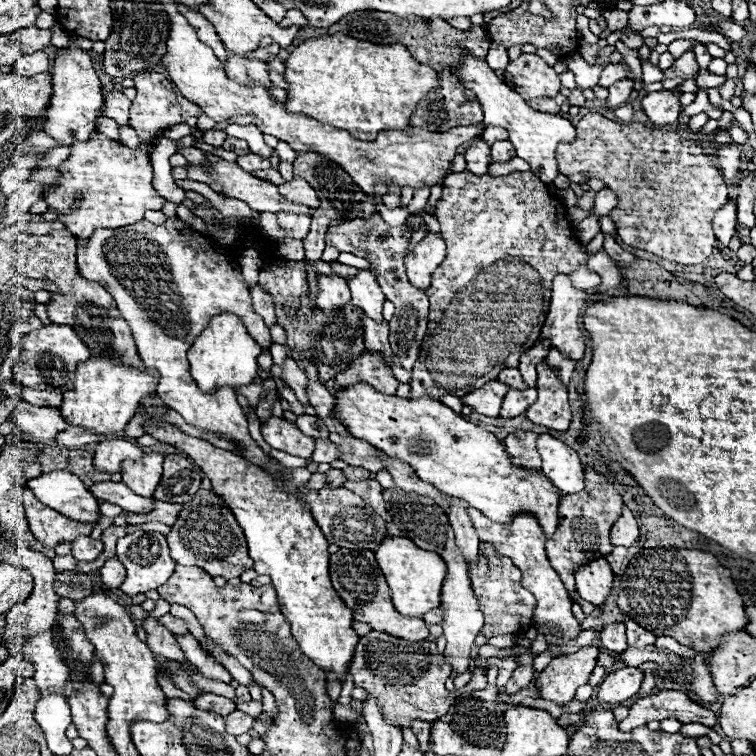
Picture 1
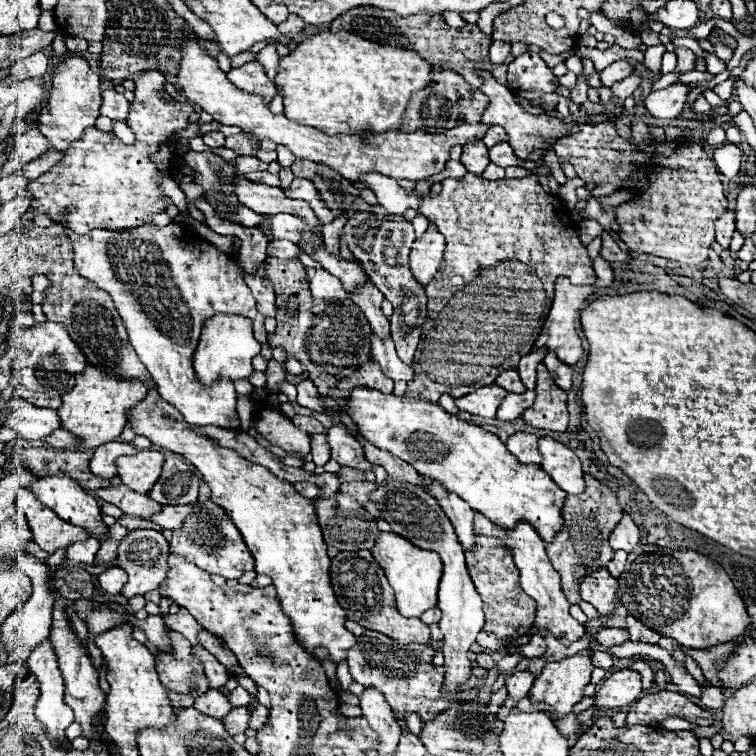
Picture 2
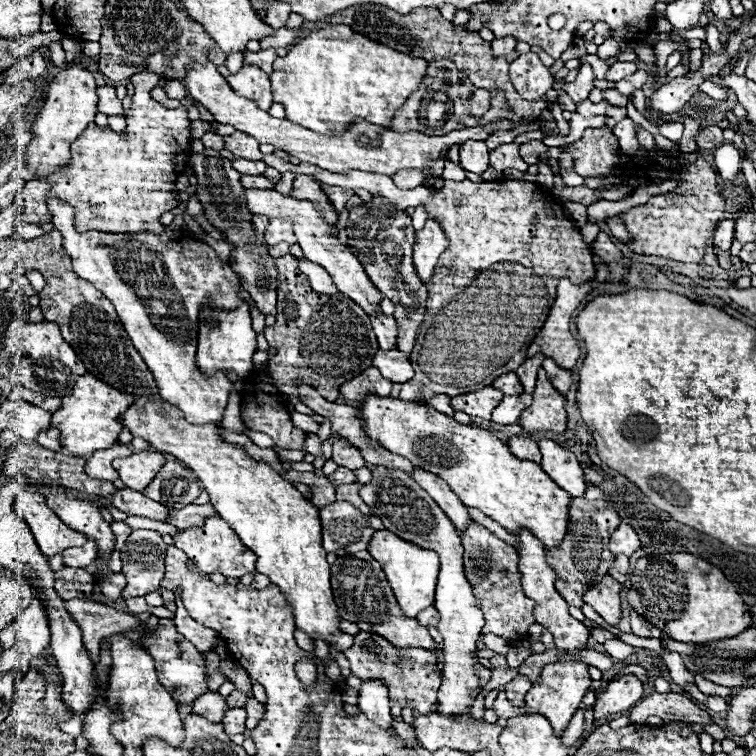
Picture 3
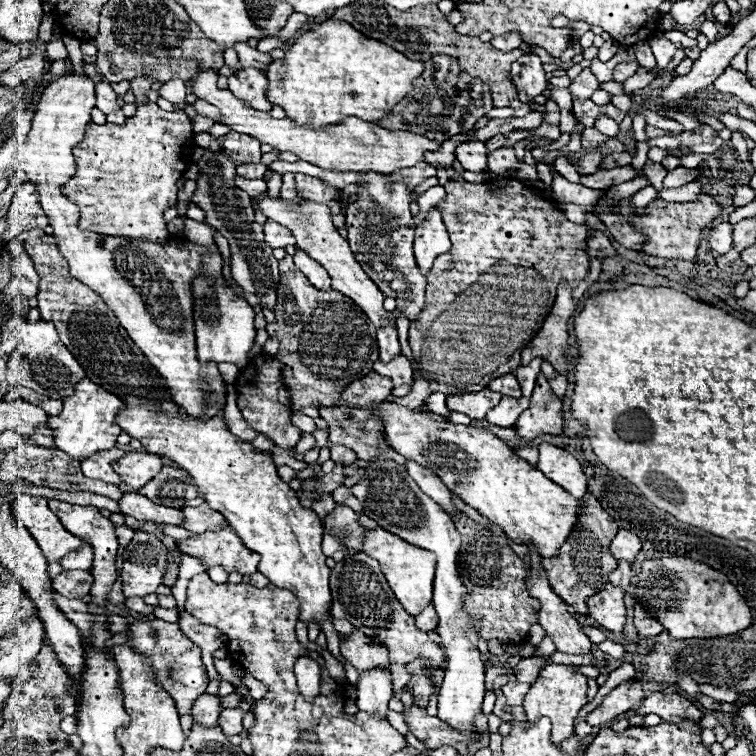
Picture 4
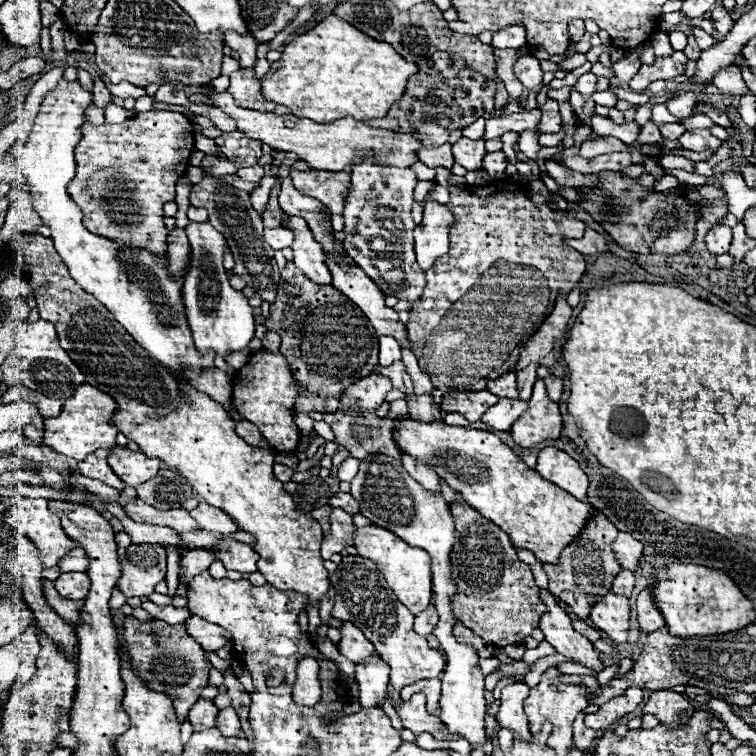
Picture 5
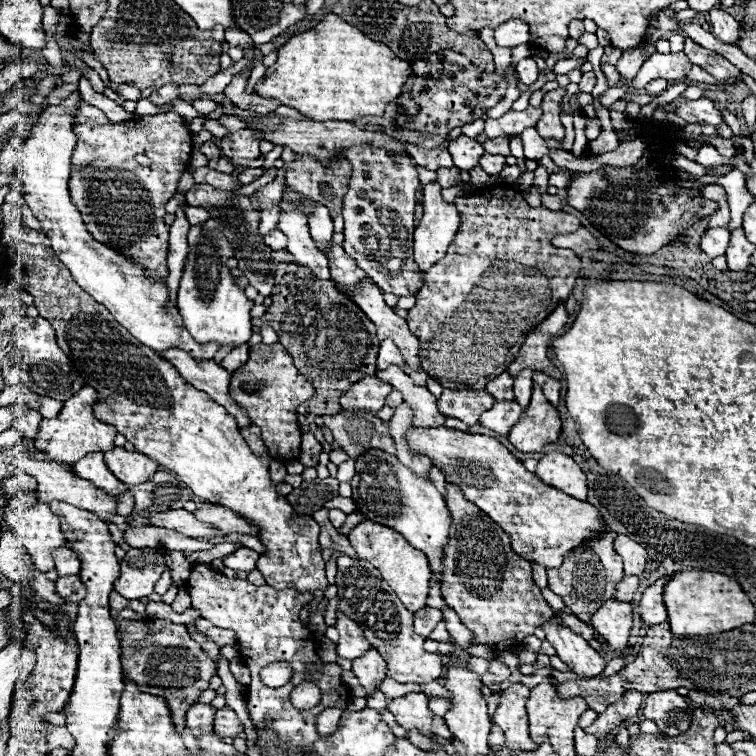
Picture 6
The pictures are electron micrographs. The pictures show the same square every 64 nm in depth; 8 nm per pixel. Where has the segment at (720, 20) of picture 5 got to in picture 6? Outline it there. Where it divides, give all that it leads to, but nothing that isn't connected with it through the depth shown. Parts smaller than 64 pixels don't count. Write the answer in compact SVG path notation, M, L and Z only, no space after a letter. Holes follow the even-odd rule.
M712 8L710 10L710 24L712 24L712 34L716 38L720 38L724 44L734 44L738 40L740 22L732 14L728 14L720 8Z

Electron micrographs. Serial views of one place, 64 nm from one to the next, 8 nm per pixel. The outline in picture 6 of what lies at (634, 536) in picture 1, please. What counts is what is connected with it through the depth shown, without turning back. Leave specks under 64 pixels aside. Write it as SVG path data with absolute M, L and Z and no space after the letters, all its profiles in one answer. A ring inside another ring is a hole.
M618 534L614 540L614 550L624 562L624 574L626 576L640 576L646 568L646 550L630 540L624 534Z

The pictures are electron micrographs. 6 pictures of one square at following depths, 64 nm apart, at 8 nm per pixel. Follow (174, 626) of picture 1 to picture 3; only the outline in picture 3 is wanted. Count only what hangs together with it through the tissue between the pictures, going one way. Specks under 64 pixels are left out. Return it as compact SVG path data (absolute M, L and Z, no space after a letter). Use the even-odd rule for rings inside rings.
M175 591L174 594L176 597L175 603L177 610L172 620L174 620L176 628L178 628L178 632L180 632L184 638L188 638L202 654L212 652L212 650L222 642L220 634L218 634L218 632L212 632L212 628L204 628L202 624L194 622L194 620L188 616L188 612L186 612L186 608L184 608L184 604L182 604L180 591Z

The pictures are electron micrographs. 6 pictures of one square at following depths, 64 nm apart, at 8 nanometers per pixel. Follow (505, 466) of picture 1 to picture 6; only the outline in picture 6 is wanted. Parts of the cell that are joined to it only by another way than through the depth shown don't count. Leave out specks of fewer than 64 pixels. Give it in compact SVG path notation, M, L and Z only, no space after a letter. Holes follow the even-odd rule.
M444 426L410 428L408 444L414 452L428 456L444 472L446 480L458 484L470 502L510 534L514 552L534 564L558 568L570 550L606 530L600 512L592 504L544 484L492 436L448 430Z

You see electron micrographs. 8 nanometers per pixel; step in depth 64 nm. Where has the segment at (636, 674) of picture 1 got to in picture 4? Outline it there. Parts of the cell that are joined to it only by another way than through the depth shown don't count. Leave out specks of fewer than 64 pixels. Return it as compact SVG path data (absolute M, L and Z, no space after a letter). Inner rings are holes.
M624 682L616 686L602 704L586 716L586 722L590 726L604 726L610 720L614 720L618 714L624 714L628 710L636 710L642 702L642 686L638 682Z

